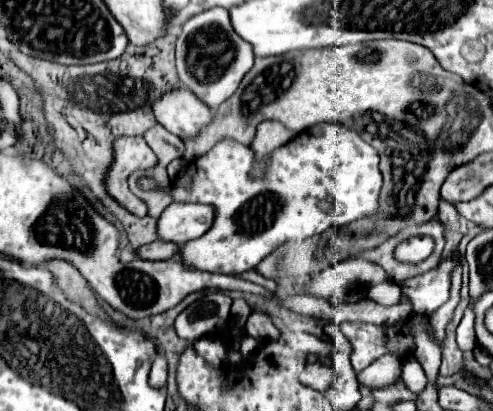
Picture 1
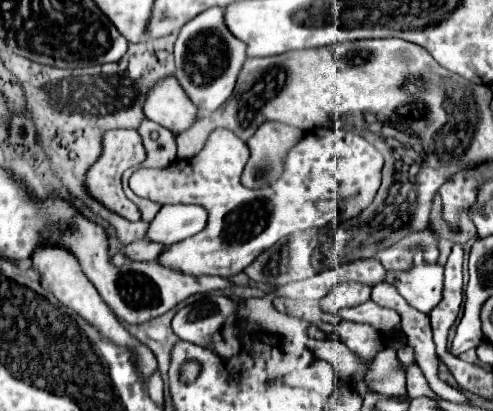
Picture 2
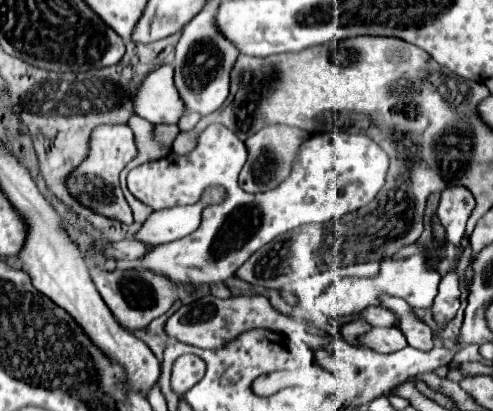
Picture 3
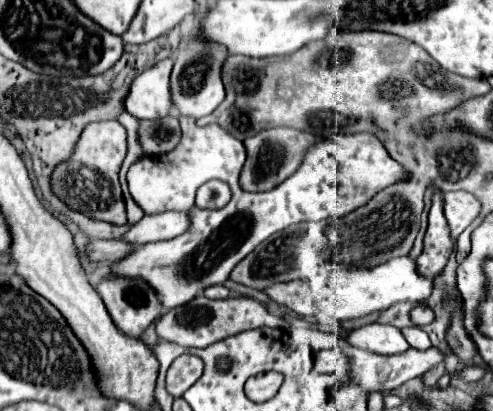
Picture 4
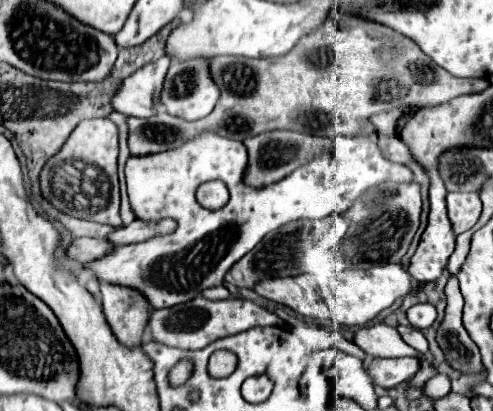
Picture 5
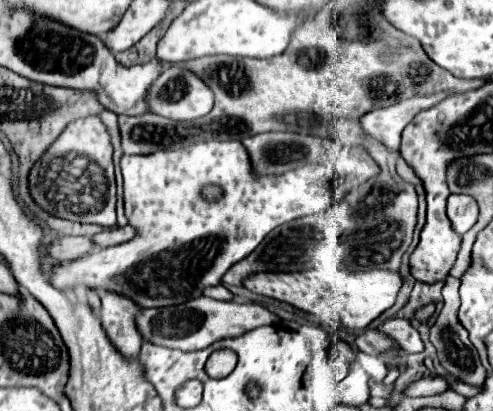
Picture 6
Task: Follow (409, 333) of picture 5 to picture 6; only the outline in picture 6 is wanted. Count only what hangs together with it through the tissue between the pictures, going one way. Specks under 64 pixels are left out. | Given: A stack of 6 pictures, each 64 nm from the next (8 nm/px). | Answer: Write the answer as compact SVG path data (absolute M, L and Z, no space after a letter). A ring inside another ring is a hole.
M392 318L392 320L386 320L384 324L378 326L384 334L392 336L400 348L404 352L408 350L424 350L424 344L420 340L420 334L418 330L408 322L408 320L402 320L402 318Z

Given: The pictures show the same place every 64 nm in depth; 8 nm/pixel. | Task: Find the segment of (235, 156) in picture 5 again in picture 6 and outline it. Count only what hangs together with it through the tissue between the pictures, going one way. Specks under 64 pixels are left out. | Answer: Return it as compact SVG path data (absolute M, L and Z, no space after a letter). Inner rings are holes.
M204 140L178 150L160 150L146 156L122 156L124 208L128 222L138 228L138 236L120 246L100 248L80 260L56 266L52 272L52 284L56 288L90 286L100 292L112 290L132 298L142 308L160 308L192 300L198 296L198 288L204 290L208 286L218 286L226 270L246 258L270 230L302 216L326 212L334 200L342 200L354 188L380 174L378 162L364 146L350 146L346 155L338 156L338 152L332 152L326 164L310 163L294 172L260 178L252 176L249 154L242 142L236 140ZM206 184L220 184L224 188L224 198L218 202L204 202L200 192Z

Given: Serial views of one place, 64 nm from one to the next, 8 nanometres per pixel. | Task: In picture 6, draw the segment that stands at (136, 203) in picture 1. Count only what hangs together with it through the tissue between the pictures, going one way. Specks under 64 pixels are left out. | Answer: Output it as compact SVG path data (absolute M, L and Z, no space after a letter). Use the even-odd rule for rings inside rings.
M98 116L80 118L68 124L50 150L34 164L30 172L30 190L34 200L54 216L116 226L116 178L112 162L112 142L108 128Z

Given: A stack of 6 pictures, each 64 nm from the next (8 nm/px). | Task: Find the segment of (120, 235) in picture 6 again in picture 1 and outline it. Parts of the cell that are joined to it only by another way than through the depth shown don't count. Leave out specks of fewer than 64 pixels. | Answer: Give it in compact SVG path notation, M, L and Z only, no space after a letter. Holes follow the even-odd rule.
M170 204L158 218L158 236L166 242L186 244L188 240L204 236L214 224L214 208L204 204Z

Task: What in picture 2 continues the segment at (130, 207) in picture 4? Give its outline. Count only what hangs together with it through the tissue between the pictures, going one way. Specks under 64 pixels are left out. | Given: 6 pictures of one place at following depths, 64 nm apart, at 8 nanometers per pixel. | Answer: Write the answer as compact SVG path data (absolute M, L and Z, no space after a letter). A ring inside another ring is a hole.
M136 196L136 202L134 202L134 204L142 210L142 218L144 218L146 222L152 222L152 216L162 208L162 204L152 202L152 200L146 200L146 198L140 198L140 196Z

